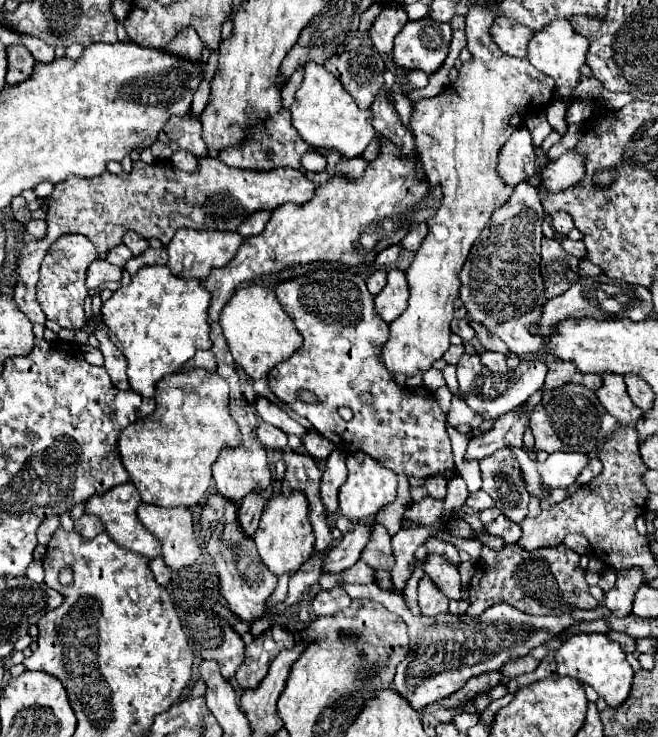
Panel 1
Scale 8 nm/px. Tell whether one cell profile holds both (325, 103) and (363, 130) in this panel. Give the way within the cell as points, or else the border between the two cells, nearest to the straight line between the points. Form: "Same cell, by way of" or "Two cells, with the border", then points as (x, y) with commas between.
Same cell, by way of (342, 120)

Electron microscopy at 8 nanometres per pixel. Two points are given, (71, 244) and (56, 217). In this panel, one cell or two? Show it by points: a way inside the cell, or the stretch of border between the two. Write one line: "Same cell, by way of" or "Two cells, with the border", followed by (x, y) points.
Two cells, with the border (36, 286), (40, 279), (41, 263), (46, 255), (48, 246), (51, 246), (59, 237), (70, 234), (85, 235), (100, 253)

